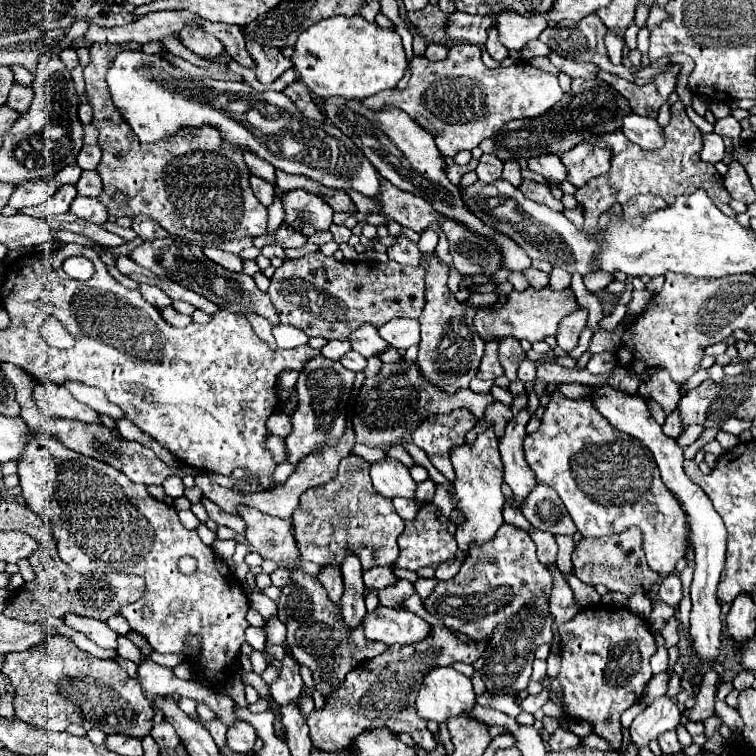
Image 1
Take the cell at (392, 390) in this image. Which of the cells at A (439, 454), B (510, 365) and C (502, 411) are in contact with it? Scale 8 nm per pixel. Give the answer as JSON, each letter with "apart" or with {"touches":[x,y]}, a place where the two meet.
{"A":{"touches":[442,413]},"B":"apart","C":{"touches":[486,407]}}

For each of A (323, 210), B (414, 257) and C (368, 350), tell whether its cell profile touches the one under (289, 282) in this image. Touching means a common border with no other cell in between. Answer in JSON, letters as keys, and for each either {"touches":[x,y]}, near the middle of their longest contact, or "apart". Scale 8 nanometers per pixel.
{"A":"apart","B":{"touches":[405,265]},"C":{"touches":[359,326]}}

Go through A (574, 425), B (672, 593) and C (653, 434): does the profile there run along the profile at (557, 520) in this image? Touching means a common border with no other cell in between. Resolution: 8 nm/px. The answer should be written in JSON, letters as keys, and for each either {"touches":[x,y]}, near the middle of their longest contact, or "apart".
{"A":{"touches":[560,500]},"B":"apart","C":"apart"}

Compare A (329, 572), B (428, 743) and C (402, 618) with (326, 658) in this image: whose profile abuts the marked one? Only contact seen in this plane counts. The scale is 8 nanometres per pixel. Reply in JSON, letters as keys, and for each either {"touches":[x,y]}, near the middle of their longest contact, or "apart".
{"A":{"touches":[326,591]},"B":{"touches":[353,668]},"C":{"touches":[370,639]}}

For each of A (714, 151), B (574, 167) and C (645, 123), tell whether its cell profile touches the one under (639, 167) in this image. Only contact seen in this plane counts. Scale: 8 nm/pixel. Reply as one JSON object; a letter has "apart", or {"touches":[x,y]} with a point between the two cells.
{"A":{"touches":[700,153]},"B":{"touches":[609,162]},"C":{"touches":[641,146]}}

